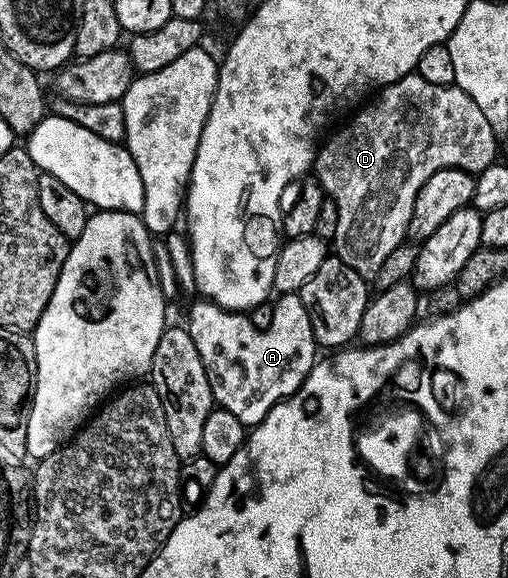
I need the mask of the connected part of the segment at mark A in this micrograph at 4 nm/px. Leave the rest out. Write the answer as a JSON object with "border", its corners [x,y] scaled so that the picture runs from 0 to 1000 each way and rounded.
{"border":[[[593,507],[559,509],[545,519],[549,522],[537,524],[535,567],[526,571],[506,571],[482,542],[443,536],[423,522],[404,519],[376,526],[374,552],[362,557],[378,581],[378,595],[386,595],[386,609],[394,609],[394,623],[402,623],[402,644],[409,651],[423,697],[435,708],[457,713],[457,720],[488,740],[510,737],[539,701],[583,680],[622,625],[614,554],[606,554],[606,533],[598,533]]]}

